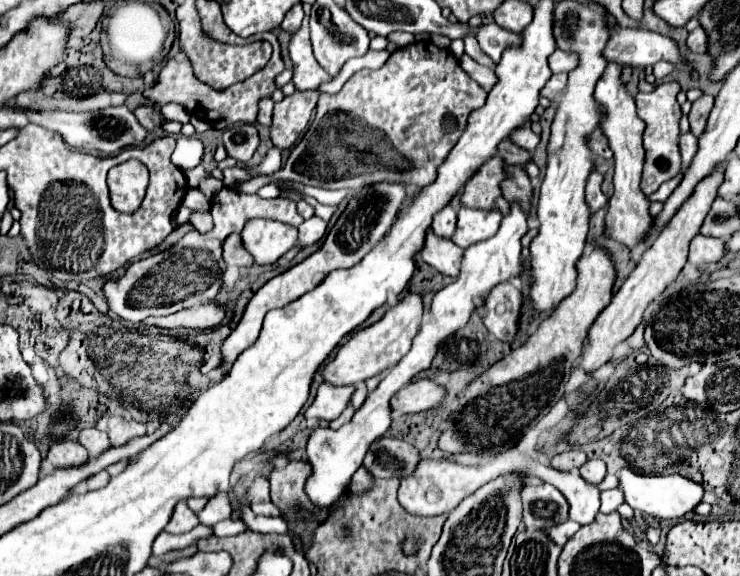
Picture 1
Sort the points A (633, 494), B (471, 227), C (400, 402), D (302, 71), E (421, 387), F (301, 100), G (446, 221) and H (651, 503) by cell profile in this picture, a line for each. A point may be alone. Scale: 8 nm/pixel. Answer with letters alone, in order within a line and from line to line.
A H
B
C E
D
F
G

